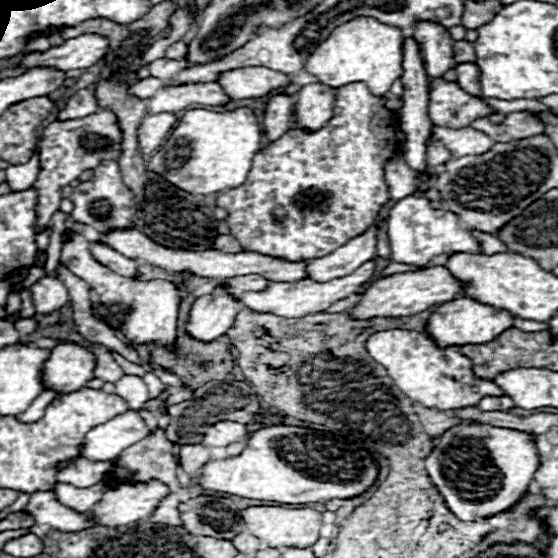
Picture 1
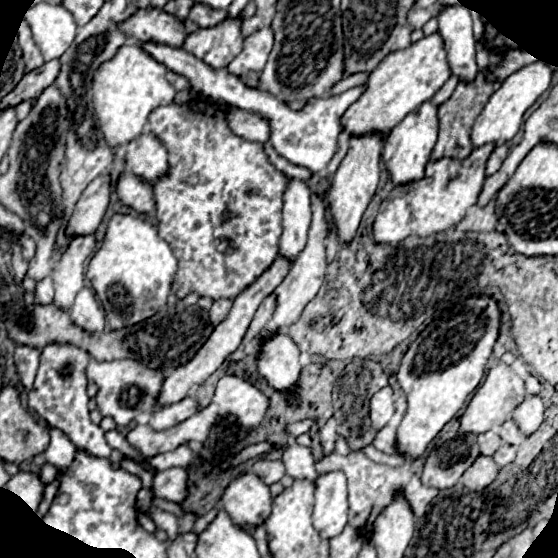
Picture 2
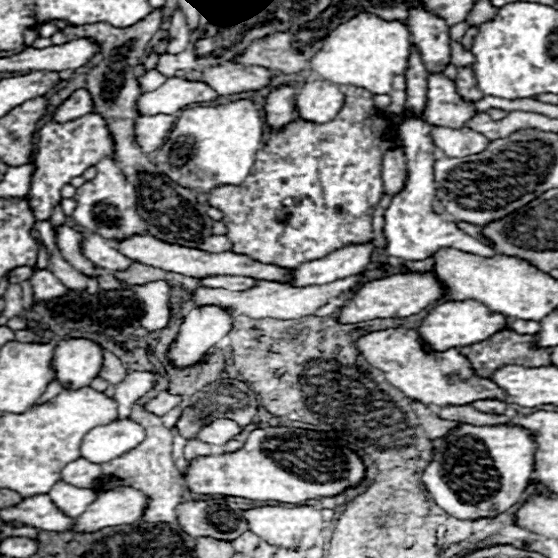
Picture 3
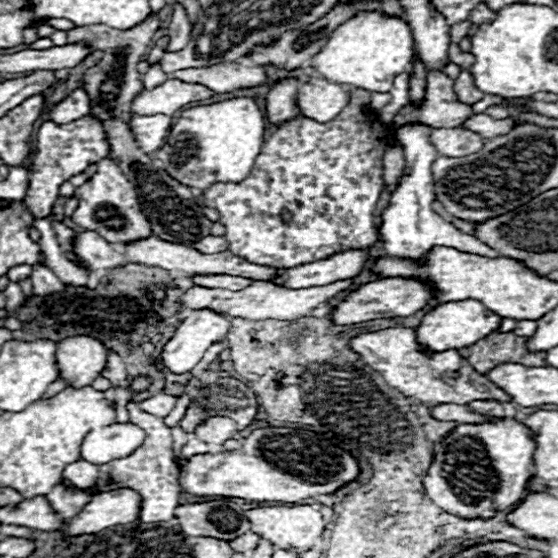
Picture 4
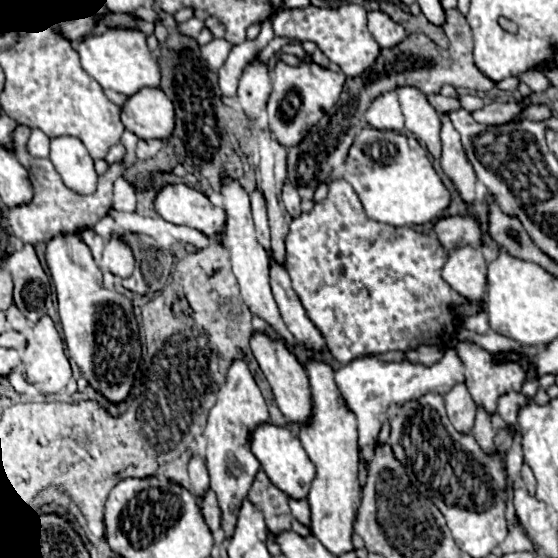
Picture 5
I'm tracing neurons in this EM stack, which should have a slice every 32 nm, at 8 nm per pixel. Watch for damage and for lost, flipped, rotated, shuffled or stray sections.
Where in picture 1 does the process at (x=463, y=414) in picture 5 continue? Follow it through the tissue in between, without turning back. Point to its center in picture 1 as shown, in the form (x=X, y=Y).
(x=467, y=141)

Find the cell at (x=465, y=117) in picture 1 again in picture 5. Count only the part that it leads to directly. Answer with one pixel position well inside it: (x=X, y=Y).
(x=485, y=380)

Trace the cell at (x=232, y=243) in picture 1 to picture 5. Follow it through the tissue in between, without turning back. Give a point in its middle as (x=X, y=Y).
(x=292, y=202)

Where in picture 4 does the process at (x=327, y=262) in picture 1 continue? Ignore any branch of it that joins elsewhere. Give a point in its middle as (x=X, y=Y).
(x=343, y=265)

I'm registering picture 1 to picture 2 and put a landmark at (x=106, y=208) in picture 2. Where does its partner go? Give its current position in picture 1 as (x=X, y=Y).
(x=252, y=94)

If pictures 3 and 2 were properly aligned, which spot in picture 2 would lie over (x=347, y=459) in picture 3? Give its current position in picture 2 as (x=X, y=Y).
(x=469, y=313)

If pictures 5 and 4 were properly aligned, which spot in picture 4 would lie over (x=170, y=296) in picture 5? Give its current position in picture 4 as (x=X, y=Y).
(x=265, y=389)

